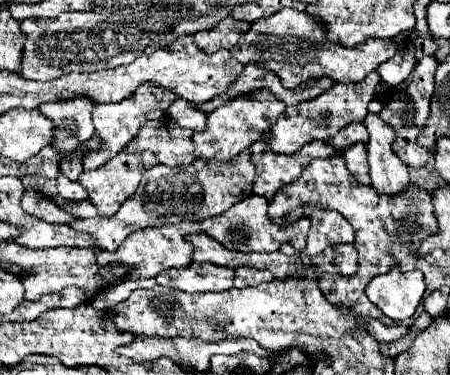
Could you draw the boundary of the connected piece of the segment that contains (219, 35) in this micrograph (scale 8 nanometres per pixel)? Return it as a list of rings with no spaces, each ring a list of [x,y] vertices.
[[[233,17],[223,19],[217,27],[209,29],[209,31],[199,31],[195,33],[195,43],[201,51],[205,53],[215,53],[217,49],[231,49],[237,45],[237,39],[241,39],[241,35],[245,31],[249,31],[249,23],[241,23]]]

